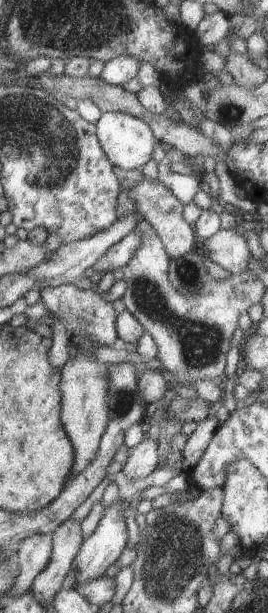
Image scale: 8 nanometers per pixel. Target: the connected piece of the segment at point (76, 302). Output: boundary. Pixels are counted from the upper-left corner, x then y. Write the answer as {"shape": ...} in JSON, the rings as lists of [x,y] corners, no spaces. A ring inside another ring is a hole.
{"shape":[[[74,283],[61,286],[47,286],[41,292],[49,313],[54,314],[59,322],[67,328],[71,342],[78,342],[83,338],[89,338],[97,346],[111,346],[115,343],[118,335],[116,332],[117,312],[113,304],[105,300],[104,294],[94,292],[91,289],[79,290]]]}

